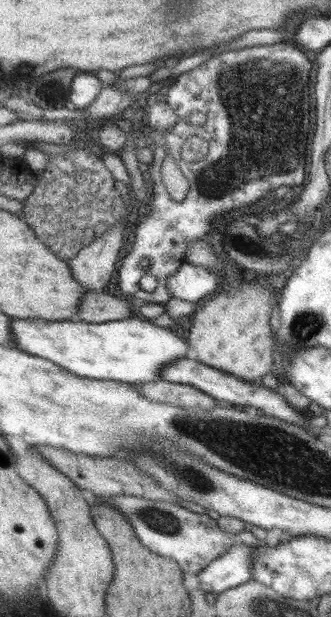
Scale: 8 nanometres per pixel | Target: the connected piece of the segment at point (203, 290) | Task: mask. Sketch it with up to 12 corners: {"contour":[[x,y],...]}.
{"contour":[[183,263],[166,277],[170,297],[199,305],[217,292],[216,275]]}

